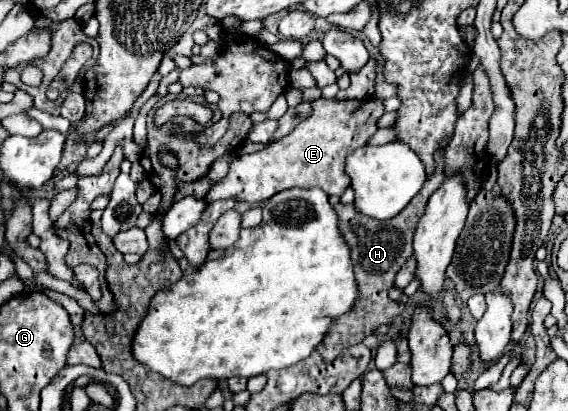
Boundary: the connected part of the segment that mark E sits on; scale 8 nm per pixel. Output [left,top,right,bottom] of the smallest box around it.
[208,99,384,203]

